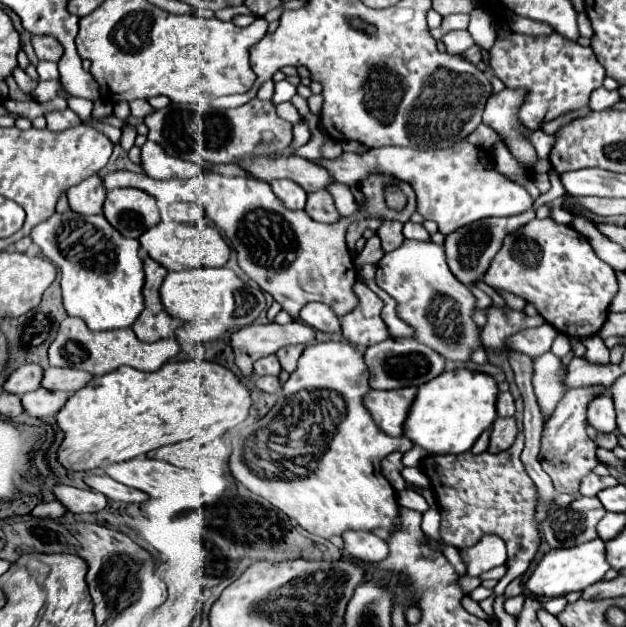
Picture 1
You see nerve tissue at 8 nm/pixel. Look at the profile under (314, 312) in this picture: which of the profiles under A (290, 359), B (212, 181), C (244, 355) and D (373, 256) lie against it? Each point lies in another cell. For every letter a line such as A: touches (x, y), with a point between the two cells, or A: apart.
A: apart
B: touches (322, 303)
C: touches (307, 324)
D: apart

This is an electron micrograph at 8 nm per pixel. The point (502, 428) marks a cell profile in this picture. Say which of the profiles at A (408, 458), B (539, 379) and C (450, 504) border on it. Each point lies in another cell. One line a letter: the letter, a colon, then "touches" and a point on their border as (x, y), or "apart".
A: apart
B: apart
C: touches (506, 448)

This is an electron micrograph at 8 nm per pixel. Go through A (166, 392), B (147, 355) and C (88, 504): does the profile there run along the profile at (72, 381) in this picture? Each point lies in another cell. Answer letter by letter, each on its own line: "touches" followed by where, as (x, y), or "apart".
A: touches (83, 386)
B: touches (73, 368)
C: apart

